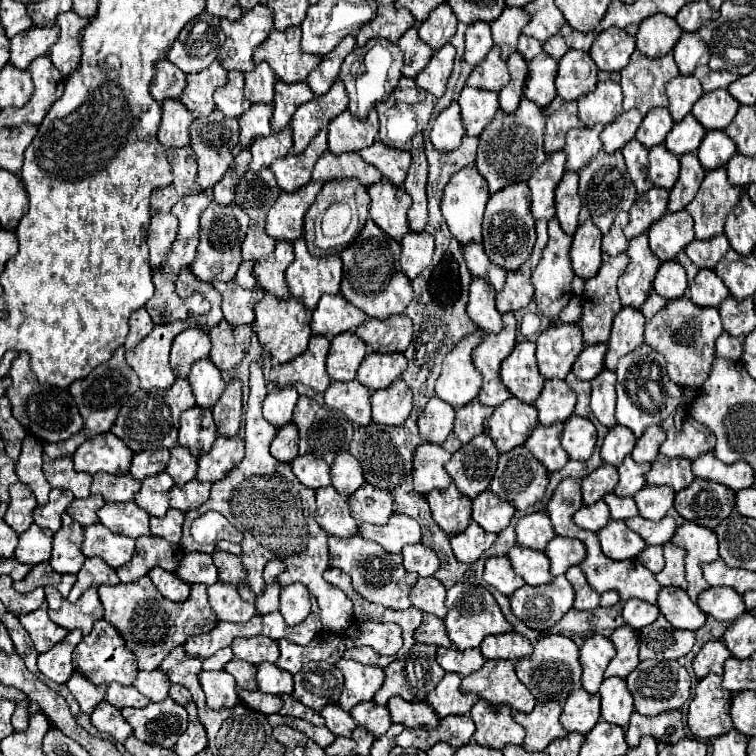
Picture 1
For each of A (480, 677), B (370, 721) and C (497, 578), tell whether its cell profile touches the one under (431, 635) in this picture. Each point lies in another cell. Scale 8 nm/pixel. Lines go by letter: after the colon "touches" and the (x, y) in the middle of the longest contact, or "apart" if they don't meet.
A: apart
B: apart
C: apart

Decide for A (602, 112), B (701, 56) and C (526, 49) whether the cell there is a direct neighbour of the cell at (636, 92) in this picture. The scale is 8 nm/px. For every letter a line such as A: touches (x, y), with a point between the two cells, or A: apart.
A: touches (622, 96)
B: touches (675, 62)
C: apart

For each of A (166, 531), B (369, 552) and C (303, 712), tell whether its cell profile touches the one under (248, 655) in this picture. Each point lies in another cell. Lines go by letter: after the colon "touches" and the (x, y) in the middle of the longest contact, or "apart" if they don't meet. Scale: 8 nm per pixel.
A: apart
B: apart
C: apart

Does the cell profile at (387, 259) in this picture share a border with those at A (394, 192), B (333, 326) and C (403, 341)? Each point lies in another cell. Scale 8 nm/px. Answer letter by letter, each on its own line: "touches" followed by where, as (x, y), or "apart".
A: touches (383, 230)
B: touches (354, 305)
C: touches (387, 317)

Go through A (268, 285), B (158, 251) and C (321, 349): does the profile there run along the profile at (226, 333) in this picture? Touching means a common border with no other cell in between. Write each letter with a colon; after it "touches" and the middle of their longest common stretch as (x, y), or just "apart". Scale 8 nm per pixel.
A: apart
B: apart
C: apart

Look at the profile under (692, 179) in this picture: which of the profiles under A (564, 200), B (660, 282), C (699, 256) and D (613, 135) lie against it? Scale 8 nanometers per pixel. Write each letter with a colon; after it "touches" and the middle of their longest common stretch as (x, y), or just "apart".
A: apart
B: apart
C: apart
D: apart

